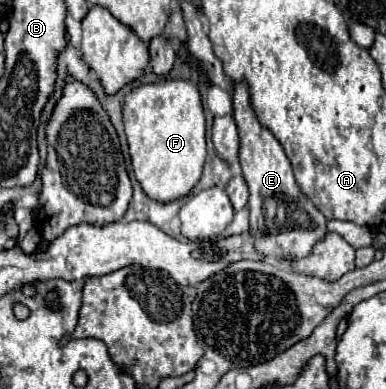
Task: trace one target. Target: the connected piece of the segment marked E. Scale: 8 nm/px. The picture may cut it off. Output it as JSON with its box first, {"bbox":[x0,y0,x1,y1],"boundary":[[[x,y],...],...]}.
{"bbox":[234,85,326,259],"boundary":[[[234,85],[234,119],[240,133],[240,167],[250,191],[250,231],[256,237],[256,251],[264,257],[300,259],[312,253],[312,247],[326,237],[326,217],[314,207],[314,203],[298,189],[292,173],[290,159],[286,157],[280,141],[264,127],[252,105],[248,85]]]}

